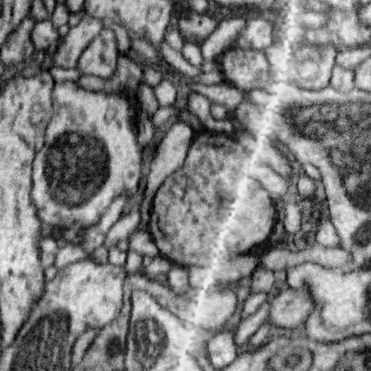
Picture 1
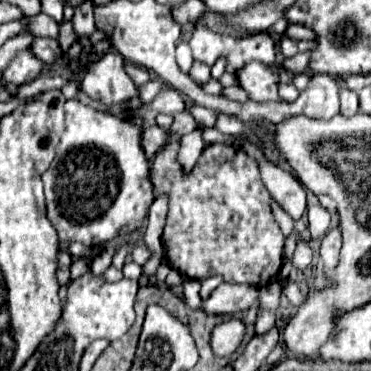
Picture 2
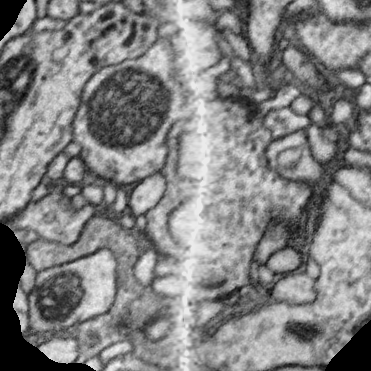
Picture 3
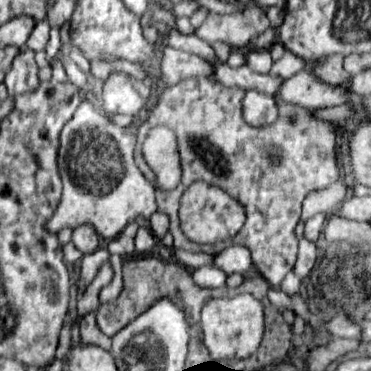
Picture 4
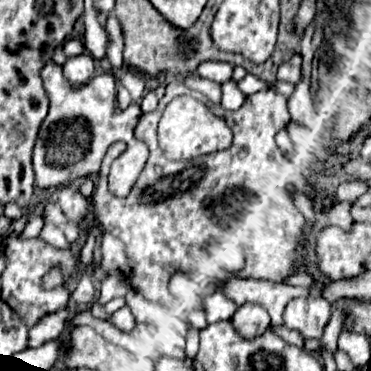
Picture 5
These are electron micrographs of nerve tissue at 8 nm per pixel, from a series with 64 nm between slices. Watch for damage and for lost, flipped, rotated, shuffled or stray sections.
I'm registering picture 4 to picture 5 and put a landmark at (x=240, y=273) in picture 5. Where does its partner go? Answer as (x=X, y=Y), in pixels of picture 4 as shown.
(x=302, y=107)

